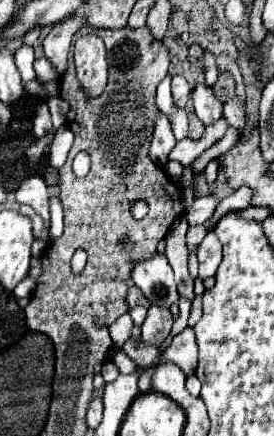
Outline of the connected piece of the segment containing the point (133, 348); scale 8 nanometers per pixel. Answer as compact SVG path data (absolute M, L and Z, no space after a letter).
M129 339L125 345L123 345L123 351L135 361L135 363L141 363L141 367L147 367L153 363L153 359L157 357L157 349L153 345L145 345L143 341L137 341L137 339Z

